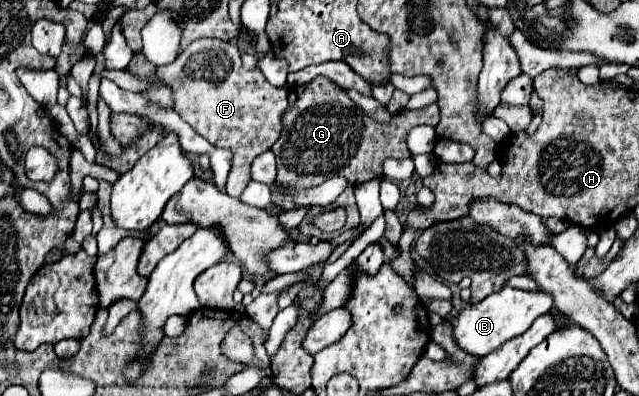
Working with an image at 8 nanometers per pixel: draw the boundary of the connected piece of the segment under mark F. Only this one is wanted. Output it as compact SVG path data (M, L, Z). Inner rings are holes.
M216 38L194 40L194 44L190 44L172 64L156 68L156 78L158 78L158 82L170 86L174 110L180 114L182 120L186 120L200 136L210 140L212 146L232 150L234 162L232 162L232 170L230 170L230 176L226 182L226 194L240 196L244 192L244 188L248 186L248 182L252 180L250 178L252 160L258 154L270 150L272 144L278 140L278 134L282 132L282 114L288 106L288 90L272 86L264 78L260 68L246 70L240 64L238 48L232 46L230 42L222 42Z

